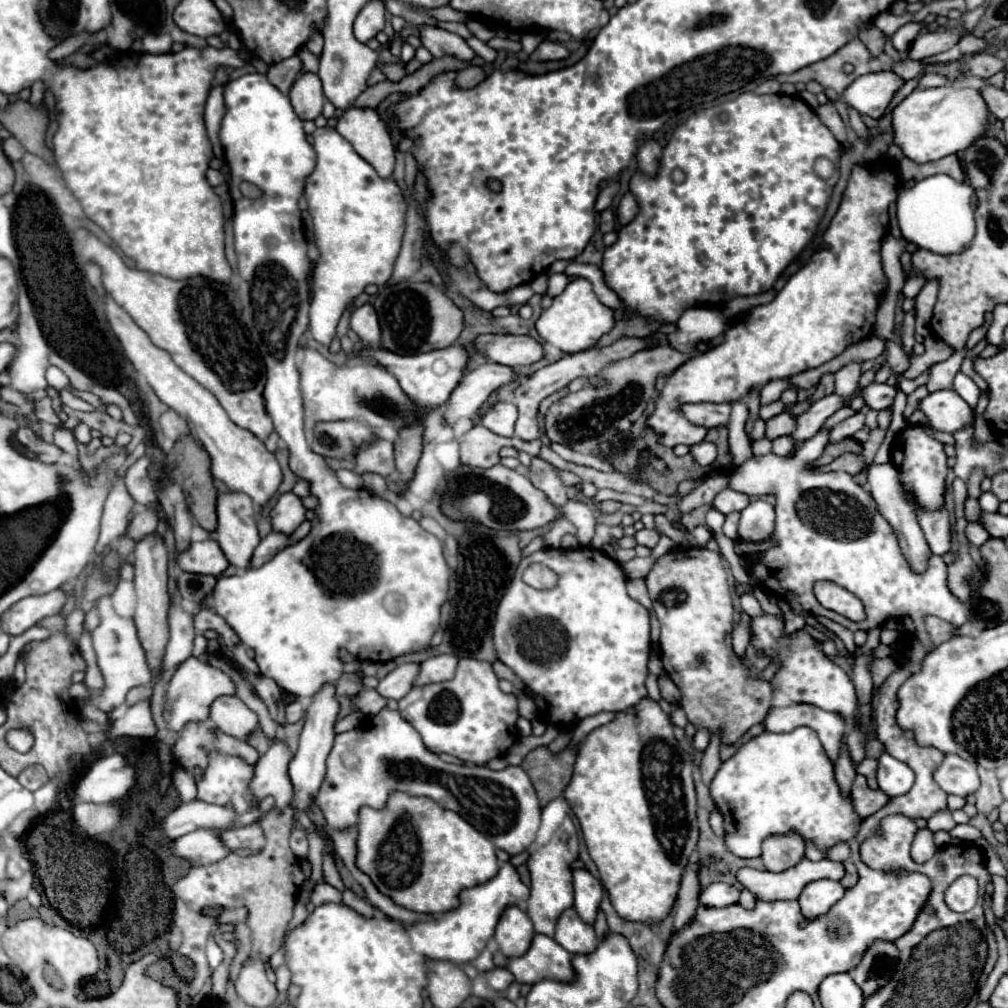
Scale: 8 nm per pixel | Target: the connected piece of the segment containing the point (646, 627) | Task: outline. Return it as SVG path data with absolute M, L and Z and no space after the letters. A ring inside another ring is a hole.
M548 547L522 559L506 595L498 603L494 647L498 659L524 683L526 693L538 707L540 719L558 727L566 727L602 711L624 711L634 707L646 695L644 679L648 675L650 615L640 603L628 597L626 577L622 575L620 565L606 553L592 547L578 547L572 551ZM530 563L550 567L558 573L560 583L550 591L536 591L528 587L522 581L522 573Z

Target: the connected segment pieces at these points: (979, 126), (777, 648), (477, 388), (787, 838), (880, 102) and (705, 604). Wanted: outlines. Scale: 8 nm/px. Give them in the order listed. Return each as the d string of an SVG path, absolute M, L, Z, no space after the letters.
M916 87L894 111L892 111L892 131L894 145L900 147L904 157L914 163L930 163L942 159L946 155L964 151L970 147L974 139L984 135L998 137L1004 141L1004 131L998 121L988 123L988 109L978 89L972 87L936 87L936 89L920 89Z
M762 613L758 617L752 617L750 645L758 649L762 655L768 655L772 663L778 665L778 671L770 681L776 691L782 691L794 703L810 703L820 709L840 713L848 725L854 725L854 709L856 709L854 683L834 661L830 661L824 655L822 643L816 641L810 633L804 631L786 633L782 615Z
M484 363L474 371L466 373L462 381L452 391L444 407L444 423L456 425L458 421L472 419L482 403L502 385L508 385L514 379L514 369L498 363Z
M798 831L786 835L770 835L762 843L762 861L768 871L786 871L804 857L806 841Z
M878 71L858 77L854 83L850 83L844 93L838 97L844 105L856 109L860 115L868 115L872 119L880 119L886 105L890 103L894 91L904 81L898 79L890 71Z
M678 547L674 549L674 553L666 553L654 561L650 573L646 575L646 585L652 599L652 609L656 611L656 617L662 627L660 633L662 665L666 675L678 685L682 693L680 705L684 707L688 721L694 723L696 727L706 727L710 733L716 733L724 725L722 743L732 745L750 727L764 721L766 711L770 709L772 687L768 681L748 679L744 661L740 661L732 651L730 633L732 633L734 607L720 553L708 549Z

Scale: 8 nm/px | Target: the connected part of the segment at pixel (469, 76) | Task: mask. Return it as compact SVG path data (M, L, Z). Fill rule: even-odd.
M470 65L470 67L466 67L466 69L462 69L462 71L458 73L456 83L458 83L460 87L468 89L468 87L476 87L482 79L486 79L486 71L484 71L482 67Z

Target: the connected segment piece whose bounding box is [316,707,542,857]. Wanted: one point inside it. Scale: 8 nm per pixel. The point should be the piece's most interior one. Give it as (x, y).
(365, 764)

